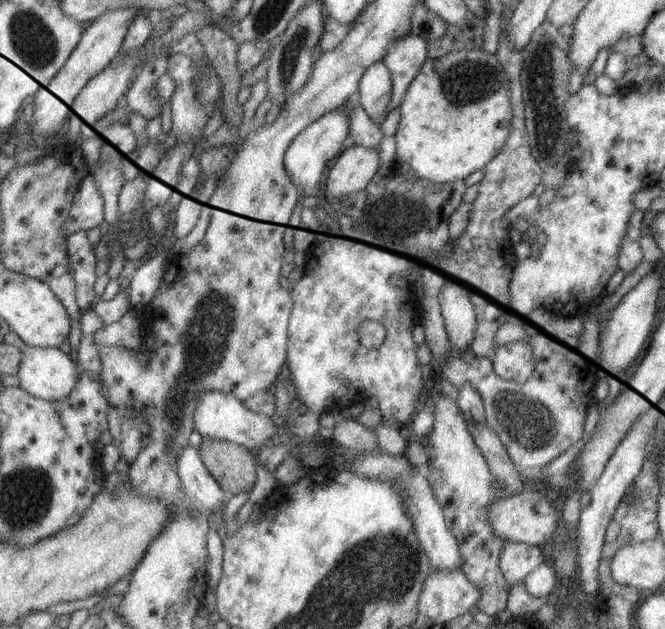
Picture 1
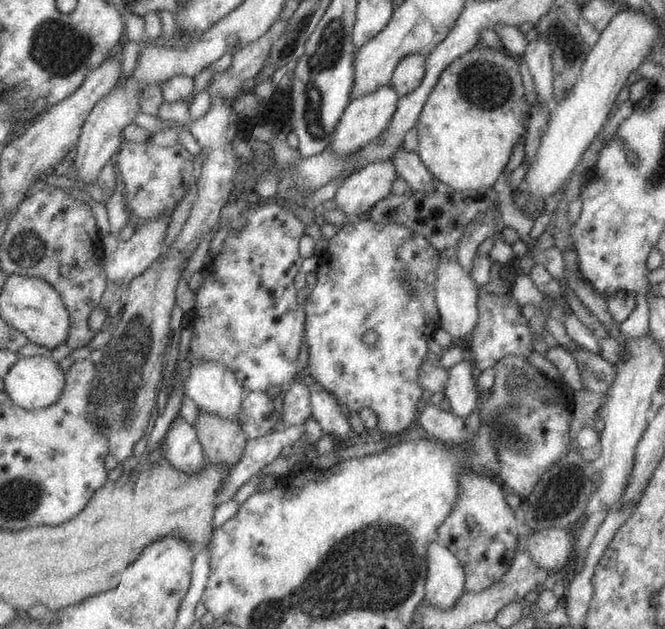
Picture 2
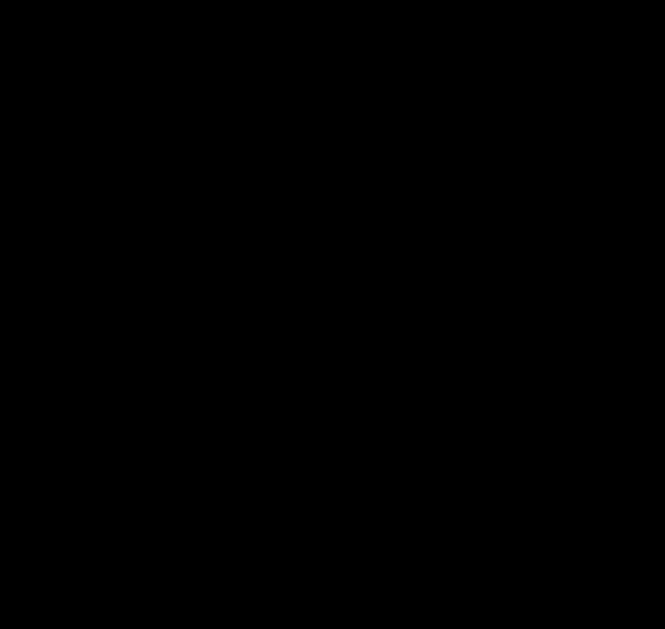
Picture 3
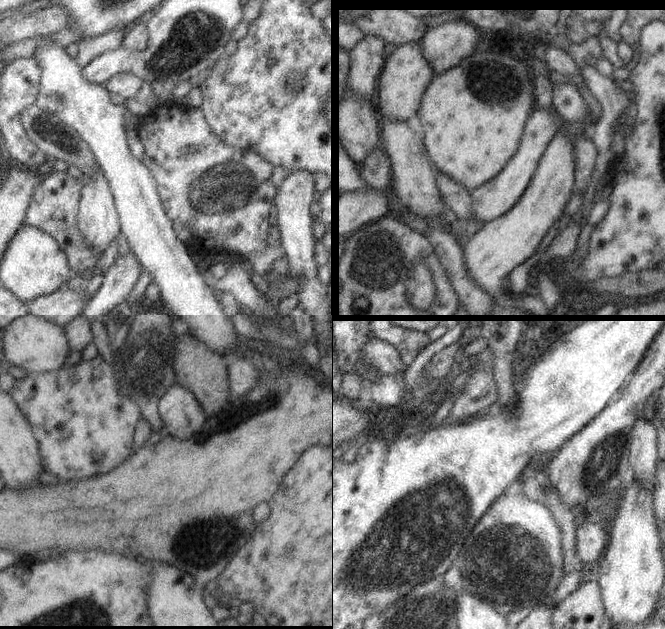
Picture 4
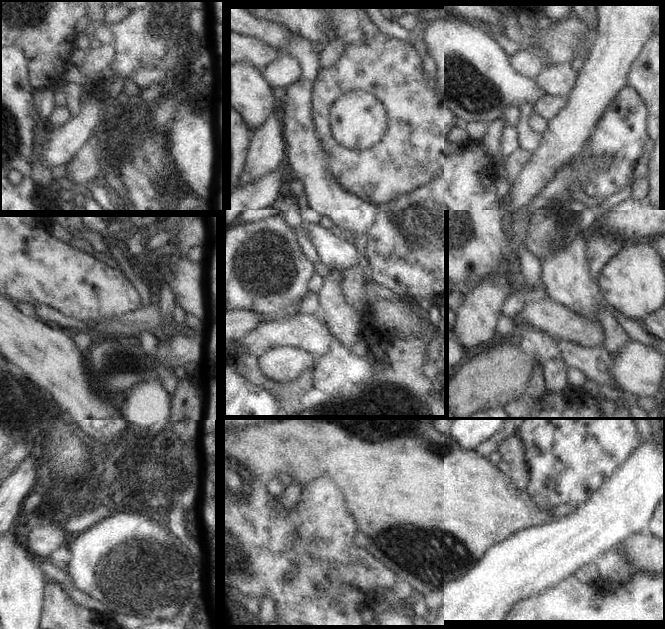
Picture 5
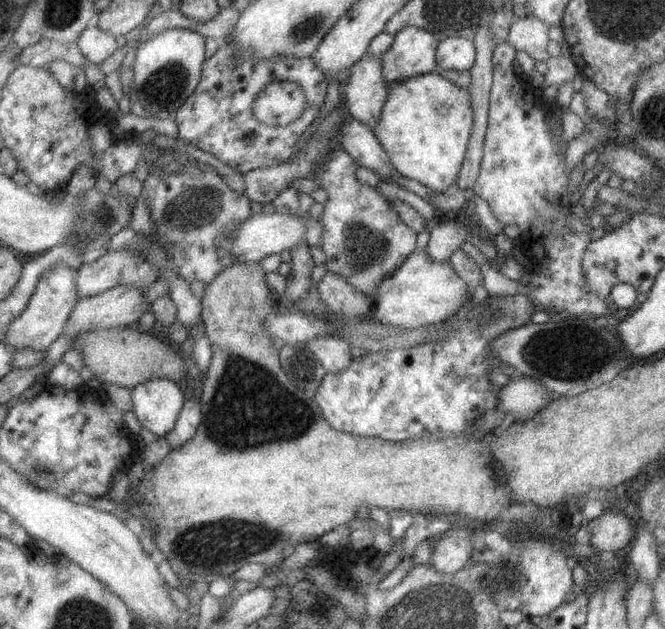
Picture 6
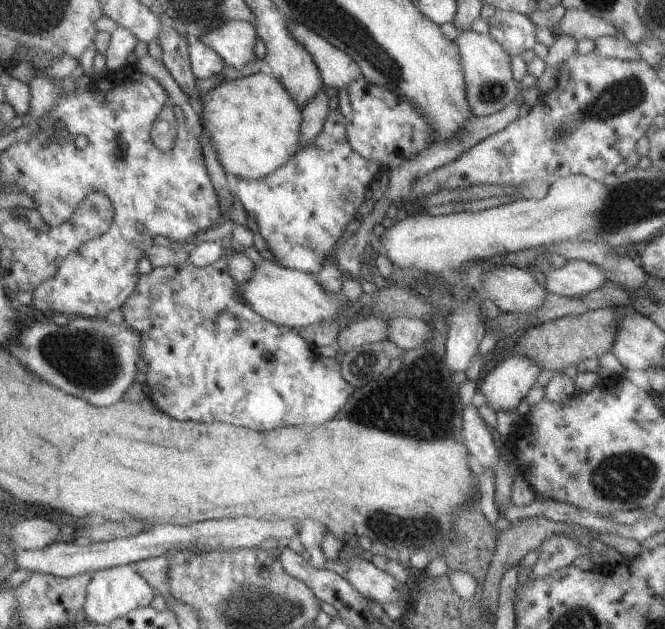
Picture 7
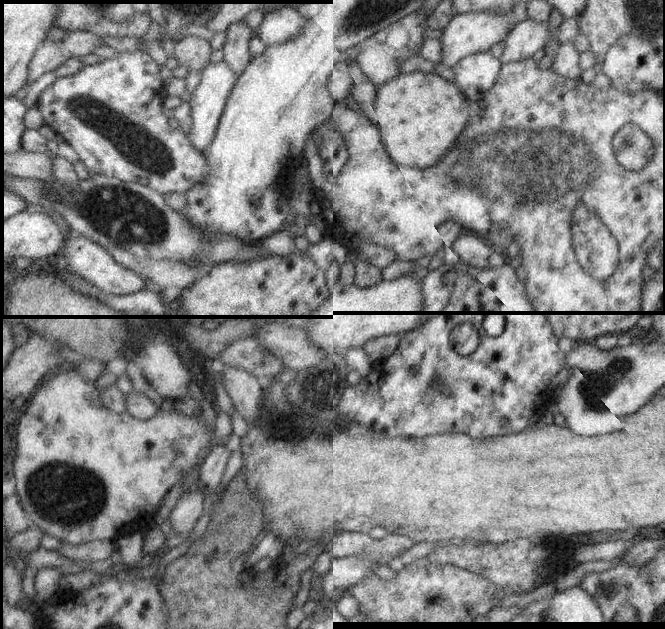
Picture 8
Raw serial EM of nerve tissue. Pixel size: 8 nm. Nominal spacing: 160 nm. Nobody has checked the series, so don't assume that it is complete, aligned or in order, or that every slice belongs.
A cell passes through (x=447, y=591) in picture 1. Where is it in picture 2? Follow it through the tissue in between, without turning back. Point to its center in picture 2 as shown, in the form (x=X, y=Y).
(x=473, y=607)

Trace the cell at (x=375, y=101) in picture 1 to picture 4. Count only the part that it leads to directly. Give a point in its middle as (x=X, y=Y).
(x=446, y=44)

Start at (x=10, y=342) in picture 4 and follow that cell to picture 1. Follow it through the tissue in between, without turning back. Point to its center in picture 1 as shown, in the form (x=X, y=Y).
(x=50, y=374)

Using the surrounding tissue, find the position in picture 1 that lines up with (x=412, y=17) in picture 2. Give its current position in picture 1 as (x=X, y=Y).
(x=381, y=18)

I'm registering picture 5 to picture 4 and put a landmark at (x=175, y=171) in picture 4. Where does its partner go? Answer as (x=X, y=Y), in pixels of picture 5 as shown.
(x=467, y=209)

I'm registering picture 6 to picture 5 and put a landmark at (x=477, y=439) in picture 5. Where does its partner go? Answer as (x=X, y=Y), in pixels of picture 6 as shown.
(x=159, y=433)

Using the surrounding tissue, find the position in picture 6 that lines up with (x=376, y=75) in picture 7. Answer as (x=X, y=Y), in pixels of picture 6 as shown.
(x=279, y=74)

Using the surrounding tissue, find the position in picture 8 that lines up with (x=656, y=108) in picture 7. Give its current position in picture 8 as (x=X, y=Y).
(x=49, y=117)

